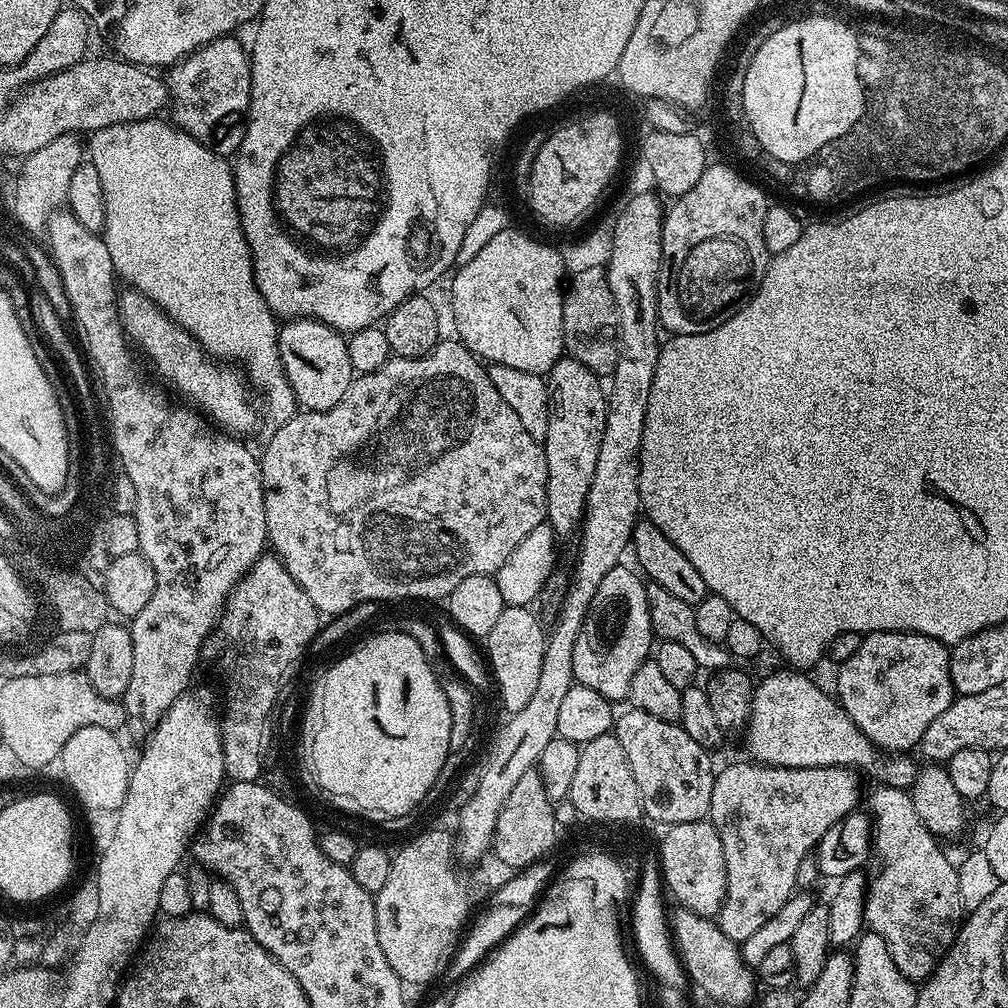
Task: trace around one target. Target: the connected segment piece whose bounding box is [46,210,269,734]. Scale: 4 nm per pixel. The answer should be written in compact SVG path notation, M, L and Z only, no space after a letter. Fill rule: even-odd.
M56 210L48 220L47 236L47 247L70 302L70 320L76 323L75 339L79 351L90 372L96 375L108 403L108 432L112 435L112 448L120 459L119 471L130 478L134 486L139 553L150 566L154 566L154 598L150 598L150 602L146 602L146 606L142 606L142 610L130 620L134 666L130 686L126 686L122 697L127 723L132 723L134 731L148 734L170 706L189 691L192 671L196 663L201 663L206 638L216 629L232 587L249 572L258 557L265 555L269 539L260 462L257 453L252 453L240 441L243 439L223 430L213 430L205 417L191 407L168 404L167 398L140 373L133 345L125 336L120 321L118 280L103 235L86 230L72 212Z

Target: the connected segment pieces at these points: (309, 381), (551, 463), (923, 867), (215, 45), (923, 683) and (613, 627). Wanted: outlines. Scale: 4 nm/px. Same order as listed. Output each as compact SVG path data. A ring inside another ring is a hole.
M292 318L281 323L278 339L284 373L294 390L297 405L309 412L338 406L354 379L347 339L329 324L307 318Z
M563 355L560 361L546 373L546 407L548 409L548 428L544 431L542 447L546 454L546 523L552 527L557 537L564 538L577 531L586 506L586 494L594 478L594 466L598 466L598 450L602 446L602 434L606 430L606 410L608 398L606 388L597 376L582 362L570 355Z
M883 786L873 787L873 792L866 796L866 804L872 807L870 819L872 821L872 843L874 845L875 855L880 855L880 873L876 877L869 879L866 884L866 895L864 898L864 922L871 931L877 932L882 938L882 942L886 942L886 946L890 950L890 958L894 958L894 966L898 966L898 970L902 970L902 974L907 980L913 982L923 982L931 976L932 971L940 964L941 958L948 953L952 943L956 941L956 935L960 933L960 926L966 916L966 909L962 898L958 894L958 874L956 873L957 865L948 861L948 856L939 848L937 837L932 835L930 830L926 830L926 826L922 826L922 818L918 818L918 814L914 811L914 802L911 795L903 788L885 788Z
M229 34L219 36L209 44L201 44L195 52L189 52L179 64L171 65L166 72L166 83L168 95L171 100L170 115L171 123L181 128L186 134L190 134L198 142L202 142L214 154L225 158L235 157L236 151L240 149L240 143L244 137L243 131L216 132L219 124L232 120L235 116L243 117L250 106L250 94L252 93L252 61L247 47L244 48L236 41L235 35Z
M867 633L837 672L836 699L865 738L888 754L911 753L926 734L926 726L954 699L949 645L922 634Z
M618 566L602 578L602 584L590 602L586 622L582 622L582 630L578 630L578 640L574 642L575 683L598 690L598 694L613 702L627 697L634 670L649 659L654 648L648 589L635 571L632 573L624 567Z

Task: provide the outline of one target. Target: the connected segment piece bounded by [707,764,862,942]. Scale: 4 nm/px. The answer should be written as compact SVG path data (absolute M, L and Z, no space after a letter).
M732 764L729 768L724 768L715 773L716 781L714 782L714 790L710 794L710 810L707 819L712 821L712 825L718 830L718 838L722 838L722 850L726 858L726 886L728 887L728 897L725 898L723 906L720 907L718 923L722 934L726 934L726 938L742 942L746 938L750 938L750 934L756 933L766 922L770 922L770 918L774 918L774 914L778 914L778 910L782 910L782 906L786 906L788 899L797 891L796 879L798 878L798 866L802 866L802 862L819 844L822 834L826 834L826 830L830 830L830 826L834 826L839 820L849 816L851 812L857 811L859 802L862 800L862 792L860 796L860 780L853 769L839 768L838 766L830 766L829 768L778 768L769 767L767 770L756 770L753 776L744 776L744 768L740 764Z

